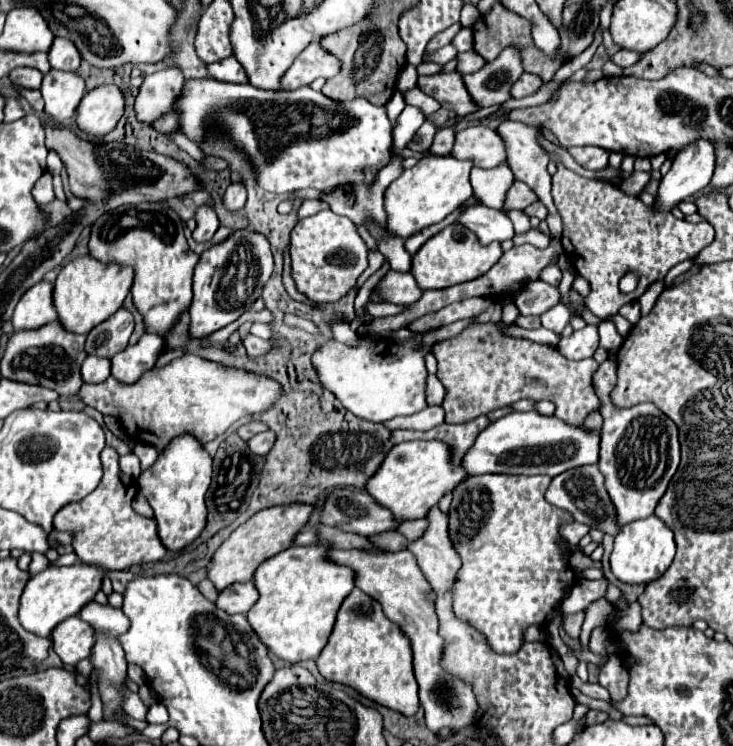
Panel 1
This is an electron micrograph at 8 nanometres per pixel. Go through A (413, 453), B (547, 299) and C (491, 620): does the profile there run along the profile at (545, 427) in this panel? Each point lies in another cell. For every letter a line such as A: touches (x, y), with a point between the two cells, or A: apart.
A: touches (464, 469)
B: apart
C: touches (511, 474)

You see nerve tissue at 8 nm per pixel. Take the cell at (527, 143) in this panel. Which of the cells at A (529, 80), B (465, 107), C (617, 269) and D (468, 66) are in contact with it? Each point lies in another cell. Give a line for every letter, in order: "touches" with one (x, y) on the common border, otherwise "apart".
A: apart
B: apart
C: touches (555, 207)
D: apart

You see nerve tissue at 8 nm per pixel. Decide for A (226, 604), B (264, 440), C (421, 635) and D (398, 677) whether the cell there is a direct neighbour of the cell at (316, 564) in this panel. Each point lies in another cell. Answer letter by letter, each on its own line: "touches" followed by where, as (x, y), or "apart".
A: touches (258, 595)
B: apart
C: touches (342, 565)
D: touches (333, 625)

